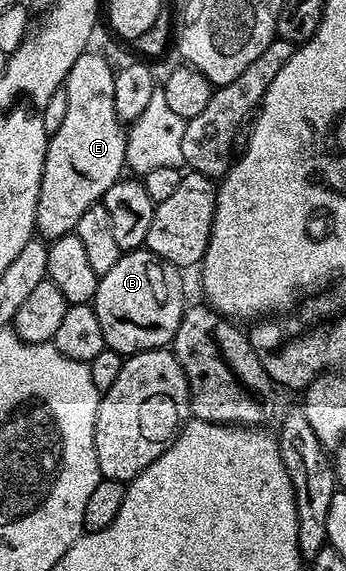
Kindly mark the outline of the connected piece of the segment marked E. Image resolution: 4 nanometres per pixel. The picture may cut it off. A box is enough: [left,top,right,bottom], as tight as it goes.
[36,52,127,240]

